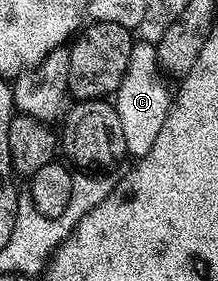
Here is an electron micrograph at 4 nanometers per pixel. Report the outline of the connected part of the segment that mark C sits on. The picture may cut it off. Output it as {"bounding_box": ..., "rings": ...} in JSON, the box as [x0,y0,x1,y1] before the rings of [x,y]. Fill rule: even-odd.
{"bounding_box":[112,43,172,157],"rings":[[[135,43],[132,58],[128,58],[127,72],[118,91],[112,96],[114,109],[120,114],[120,126],[124,130],[124,146],[131,157],[148,154],[164,127],[172,103],[172,92],[166,89],[165,82],[164,73],[158,66],[157,47],[153,43]]]}

